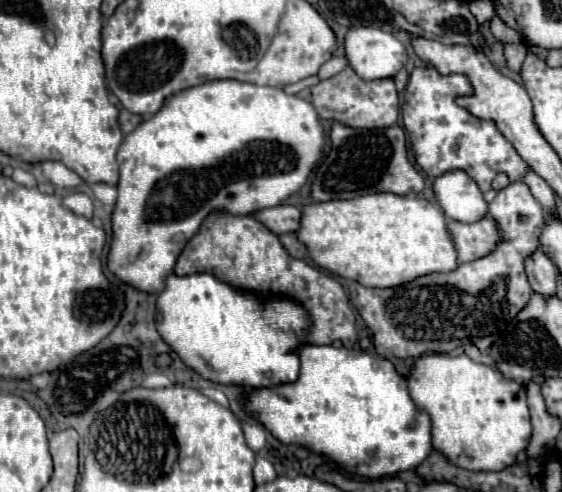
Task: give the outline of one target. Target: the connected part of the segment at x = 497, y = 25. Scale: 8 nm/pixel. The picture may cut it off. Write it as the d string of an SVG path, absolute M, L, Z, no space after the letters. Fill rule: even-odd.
M494 16L492 20L490 20L490 32L500 40L500 42L504 42L504 44L508 44L508 42L522 42L522 36L516 32L516 30L512 30L512 28L508 28L498 16Z

